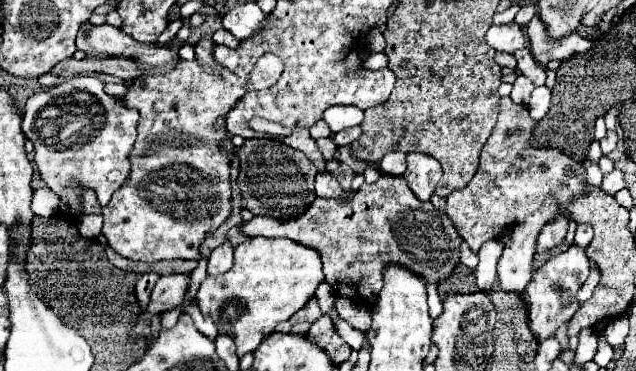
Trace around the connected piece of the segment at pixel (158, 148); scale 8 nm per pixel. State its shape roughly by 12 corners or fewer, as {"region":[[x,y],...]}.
{"region":[[179,60],[127,86],[131,178],[103,208],[117,254],[199,258],[231,214],[215,122],[247,80]]}

